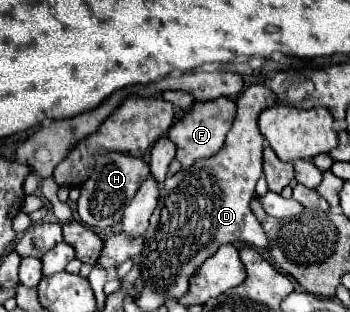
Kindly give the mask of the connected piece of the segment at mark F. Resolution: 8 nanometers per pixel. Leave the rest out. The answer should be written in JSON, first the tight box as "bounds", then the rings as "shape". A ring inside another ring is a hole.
{"bounds":[169,98,235,168],"shape":[[[217,98],[209,102],[195,102],[193,108],[169,130],[169,138],[173,138],[177,146],[177,160],[183,164],[183,168],[189,168],[195,160],[213,156],[225,142],[225,134],[231,128],[231,122],[235,118],[235,102],[229,98]]]}

